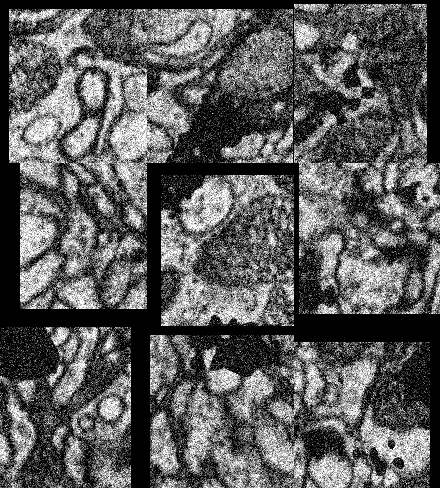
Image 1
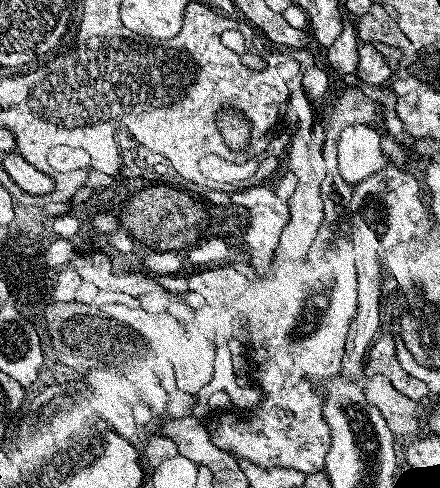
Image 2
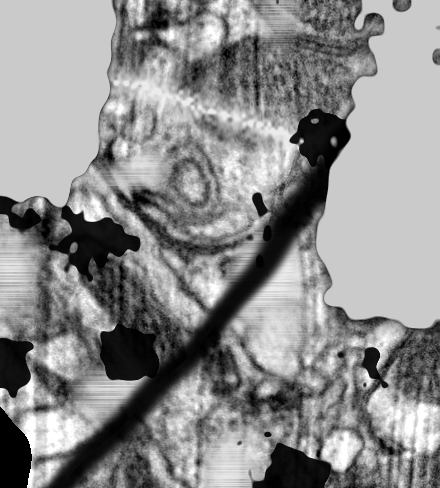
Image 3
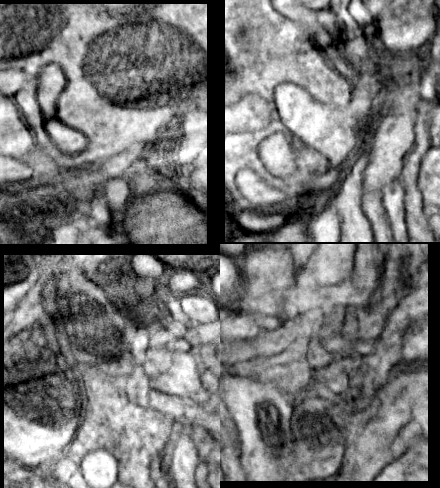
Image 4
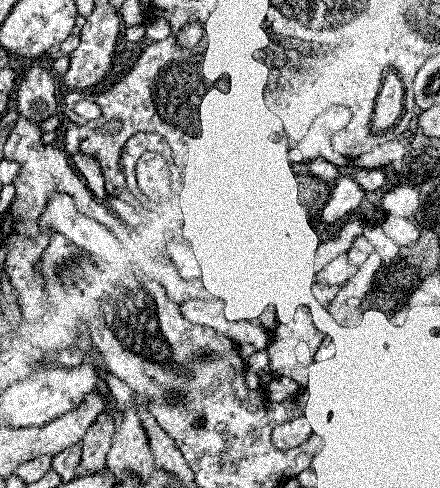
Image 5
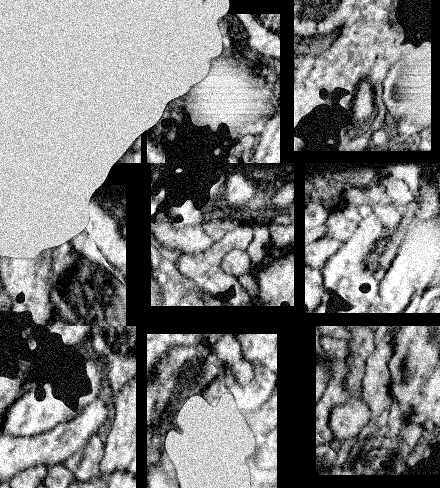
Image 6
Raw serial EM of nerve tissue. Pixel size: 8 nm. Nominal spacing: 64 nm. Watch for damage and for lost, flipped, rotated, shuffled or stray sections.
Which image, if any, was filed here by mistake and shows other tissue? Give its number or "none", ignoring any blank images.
none

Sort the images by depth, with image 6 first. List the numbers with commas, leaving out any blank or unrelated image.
6, 5, 3, 2, 1, 4

